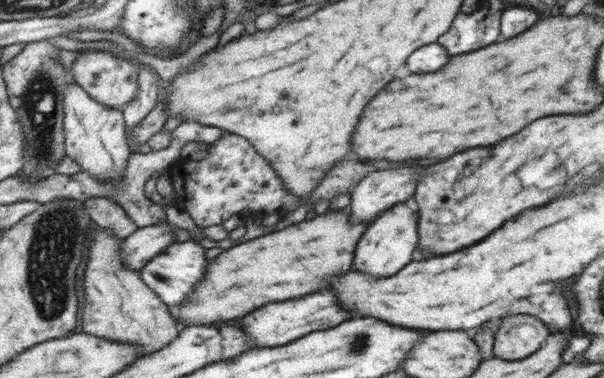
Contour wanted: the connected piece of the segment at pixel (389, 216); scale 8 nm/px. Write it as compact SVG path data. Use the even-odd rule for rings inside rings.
M412 200L377 214L357 245L357 263L353 263L353 271L365 271L365 275L373 275L373 279L377 279L389 277L405 267L411 261L411 251L419 245L418 221L417 207Z

